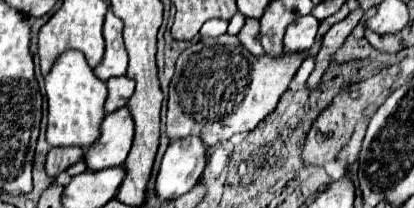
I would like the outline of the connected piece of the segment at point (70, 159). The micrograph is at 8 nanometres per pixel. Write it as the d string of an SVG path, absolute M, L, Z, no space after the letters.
M52 148L46 158L46 172L50 178L56 178L60 172L64 172L82 158L84 158L82 148Z

